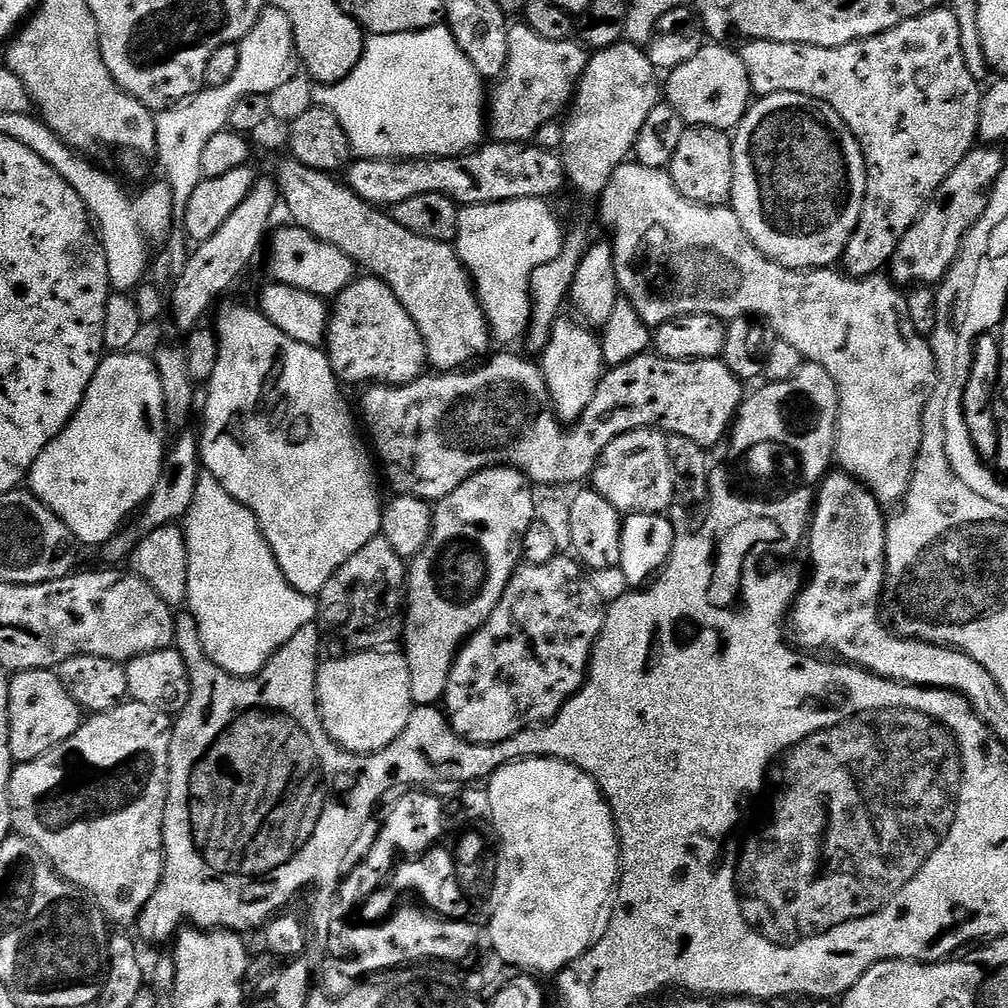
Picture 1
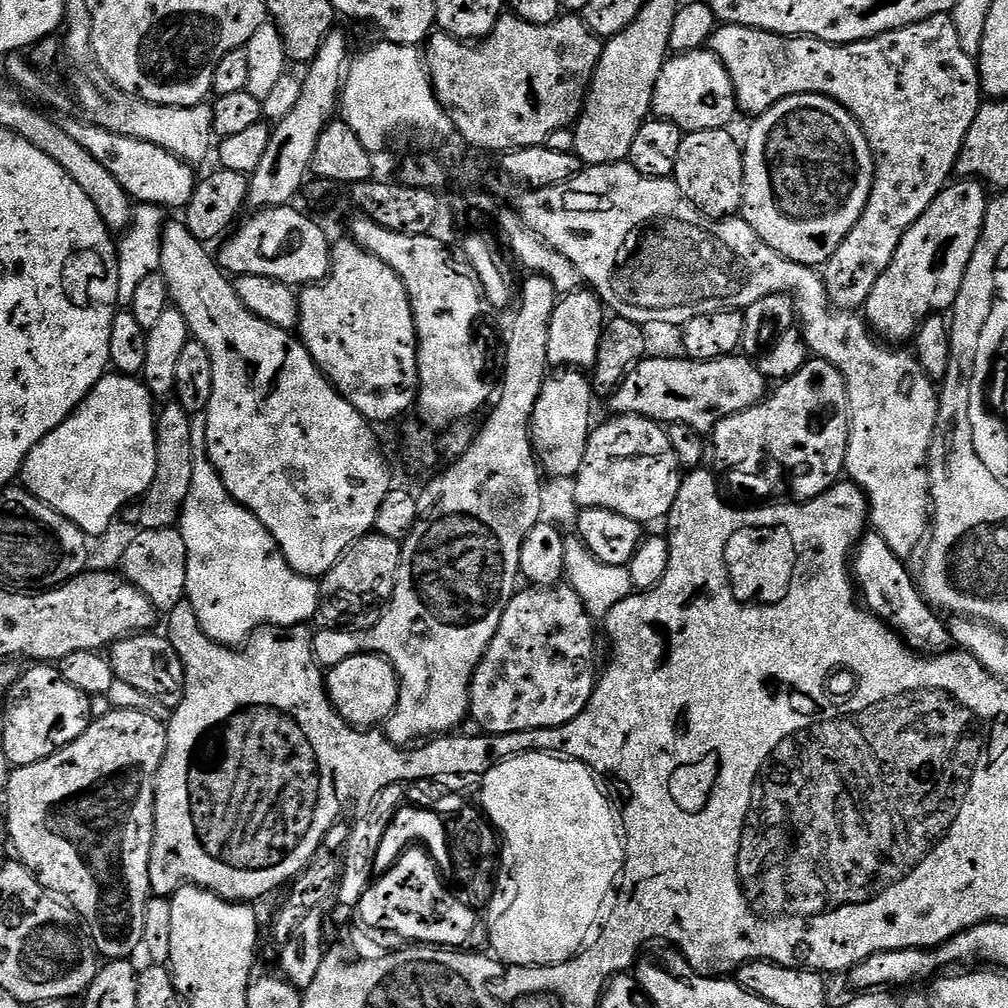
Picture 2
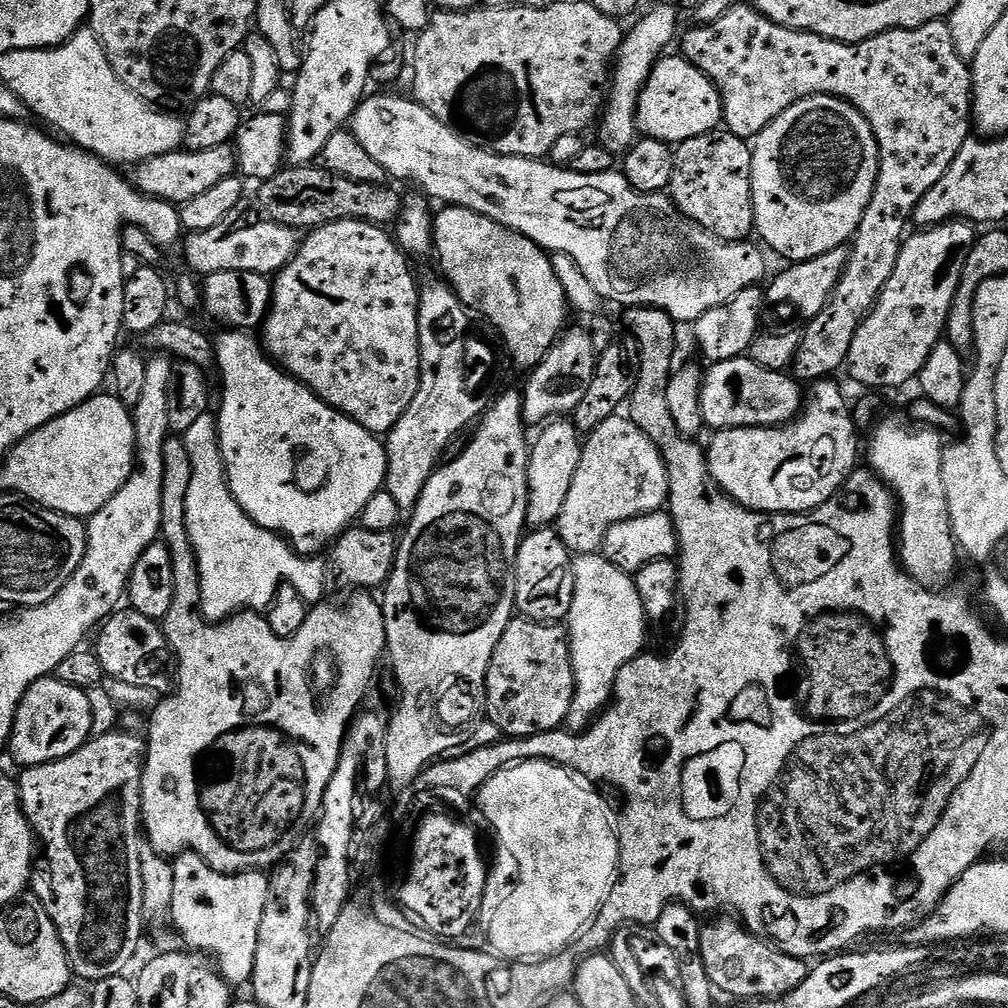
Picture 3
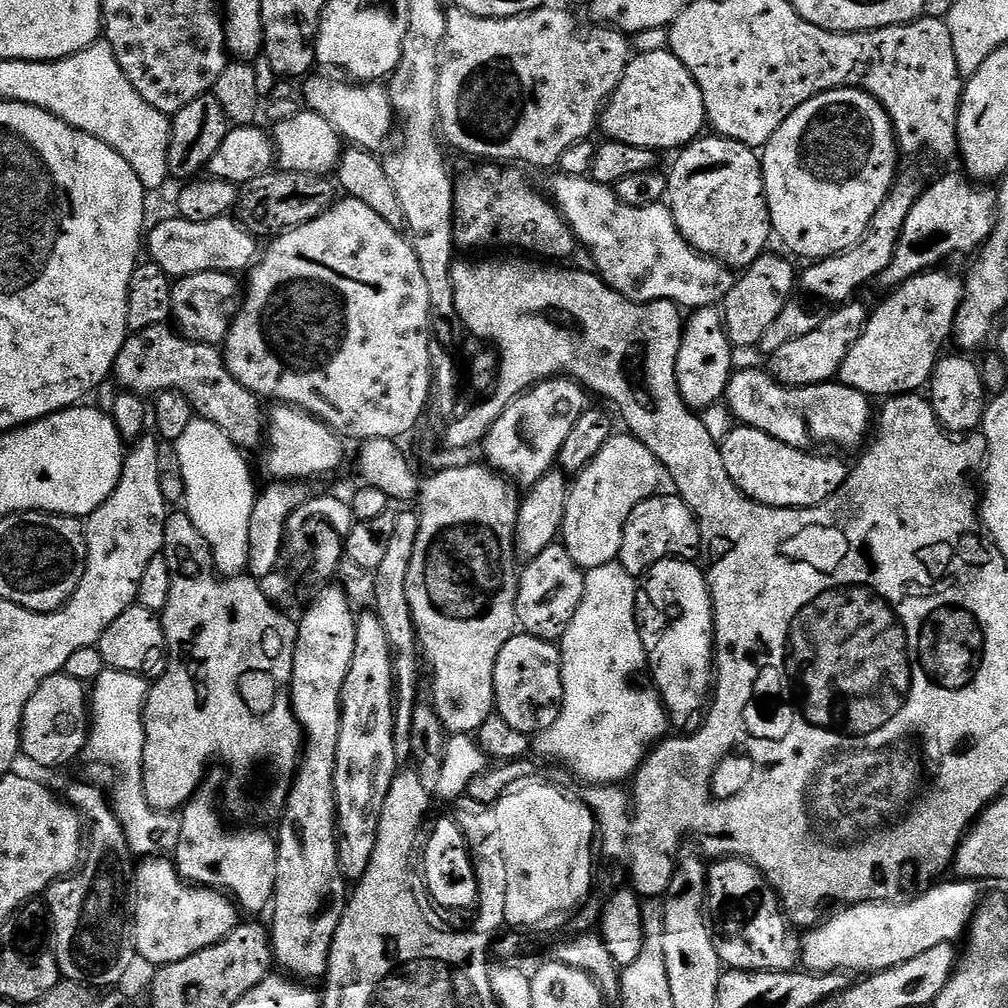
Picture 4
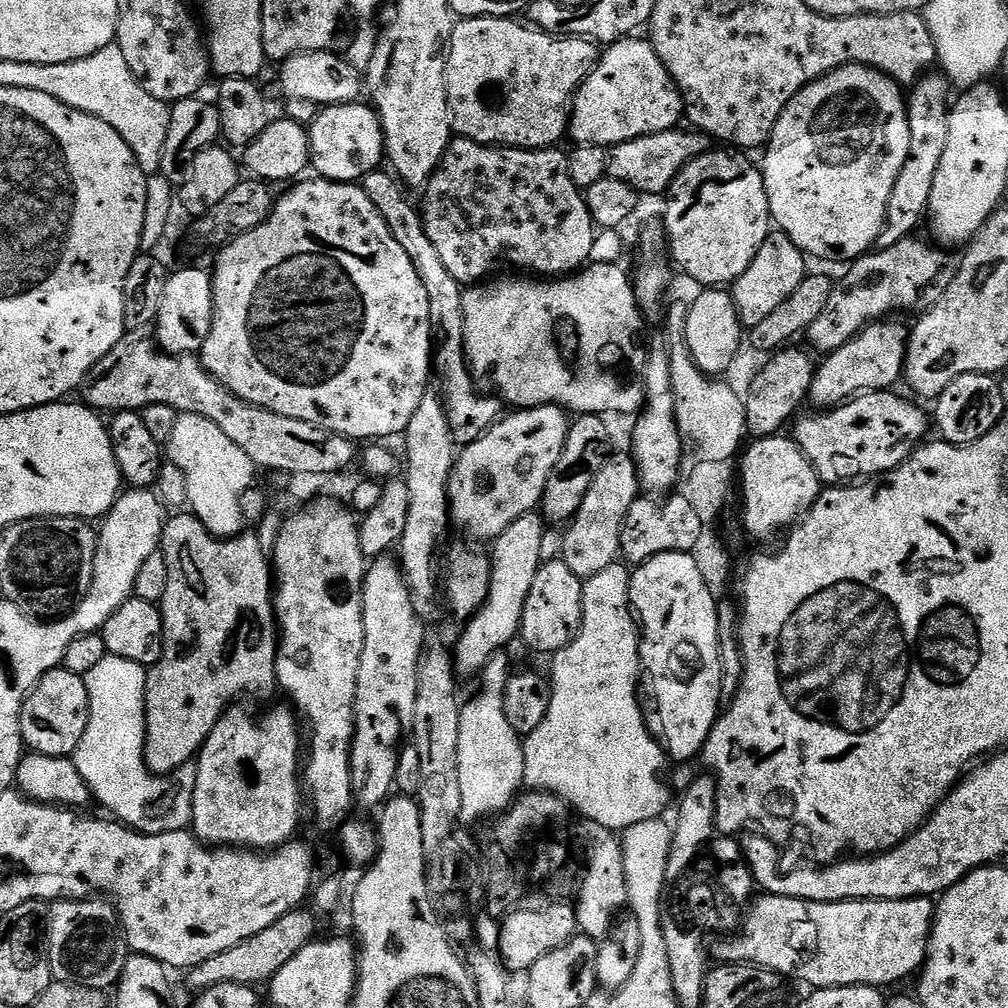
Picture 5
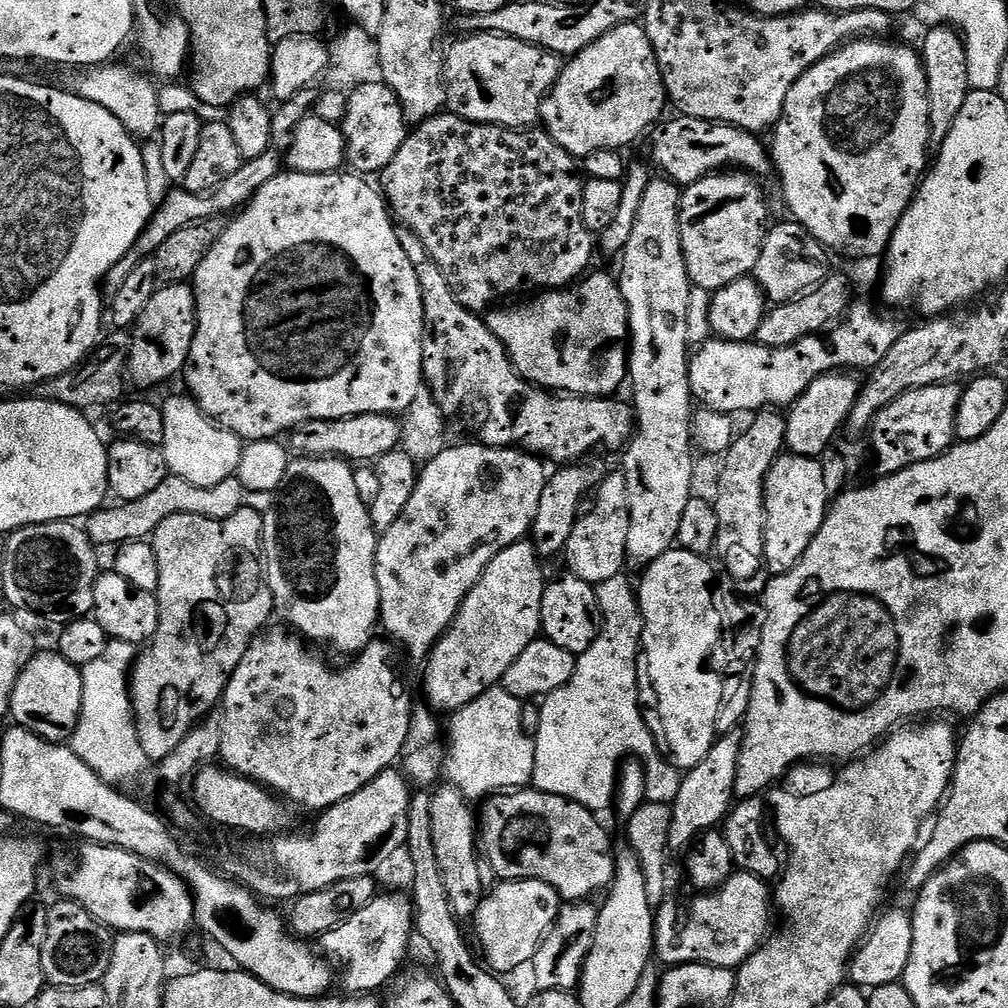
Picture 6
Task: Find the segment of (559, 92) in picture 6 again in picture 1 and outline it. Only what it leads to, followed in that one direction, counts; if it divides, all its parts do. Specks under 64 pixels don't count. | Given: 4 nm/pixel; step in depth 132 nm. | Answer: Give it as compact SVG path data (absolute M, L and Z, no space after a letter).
M720 42L705 43L704 48L702 50L698 50L698 54L694 54L694 58L690 58L690 62L682 62L682 66L671 69L671 71L667 73L668 84L666 80L666 103L668 103L669 106L674 110L678 110L678 114L680 117L682 117L682 119L684 119L685 125L695 126L697 128L719 128L721 130L735 130L736 127L740 125L740 120L742 117L748 113L749 107L754 100L754 93L752 91L752 87L750 86L750 78L746 74L746 66L742 62L739 51L733 50L733 52L731 52L730 49L724 47L728 46L725 46Z

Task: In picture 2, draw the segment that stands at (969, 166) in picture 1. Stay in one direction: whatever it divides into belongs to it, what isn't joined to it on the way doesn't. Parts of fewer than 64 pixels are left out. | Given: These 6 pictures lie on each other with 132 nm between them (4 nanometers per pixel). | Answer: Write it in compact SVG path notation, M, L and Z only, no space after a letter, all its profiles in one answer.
M960 178L943 188L938 198L930 202L926 214L906 230L890 266L886 266L886 274L878 278L862 309L881 341L903 345L903 340L915 337L929 316L951 309L958 298L966 266L970 266L970 258L980 241L989 203L989 189L981 181Z

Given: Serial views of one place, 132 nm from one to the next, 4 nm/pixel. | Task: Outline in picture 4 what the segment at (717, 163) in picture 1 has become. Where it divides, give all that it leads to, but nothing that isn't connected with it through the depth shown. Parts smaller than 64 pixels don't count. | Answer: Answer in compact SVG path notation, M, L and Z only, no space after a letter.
M715 134L693 140L679 149L675 156L672 172L667 173L666 206L672 211L672 217L682 238L695 252L716 260L729 270L749 268L759 256L765 255L767 248L764 247L767 246L768 239L771 241L774 236L768 203L764 197L764 170L761 157L745 144Z

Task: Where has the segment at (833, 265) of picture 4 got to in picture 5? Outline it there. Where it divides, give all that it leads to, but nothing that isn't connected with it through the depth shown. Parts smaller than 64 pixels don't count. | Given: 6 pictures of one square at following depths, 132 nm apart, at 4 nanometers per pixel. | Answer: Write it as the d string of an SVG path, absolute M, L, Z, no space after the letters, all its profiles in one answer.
M925 74L916 81L907 97L908 121L910 122L910 154L906 158L906 166L902 166L902 174L898 174L898 182L894 182L894 190L890 192L888 213L884 229L878 244L880 248L889 248L902 238L913 235L916 227L926 220L930 190L934 190L934 174L938 174L938 166L942 166L942 153L946 150L946 137L950 134L950 85L943 74Z

